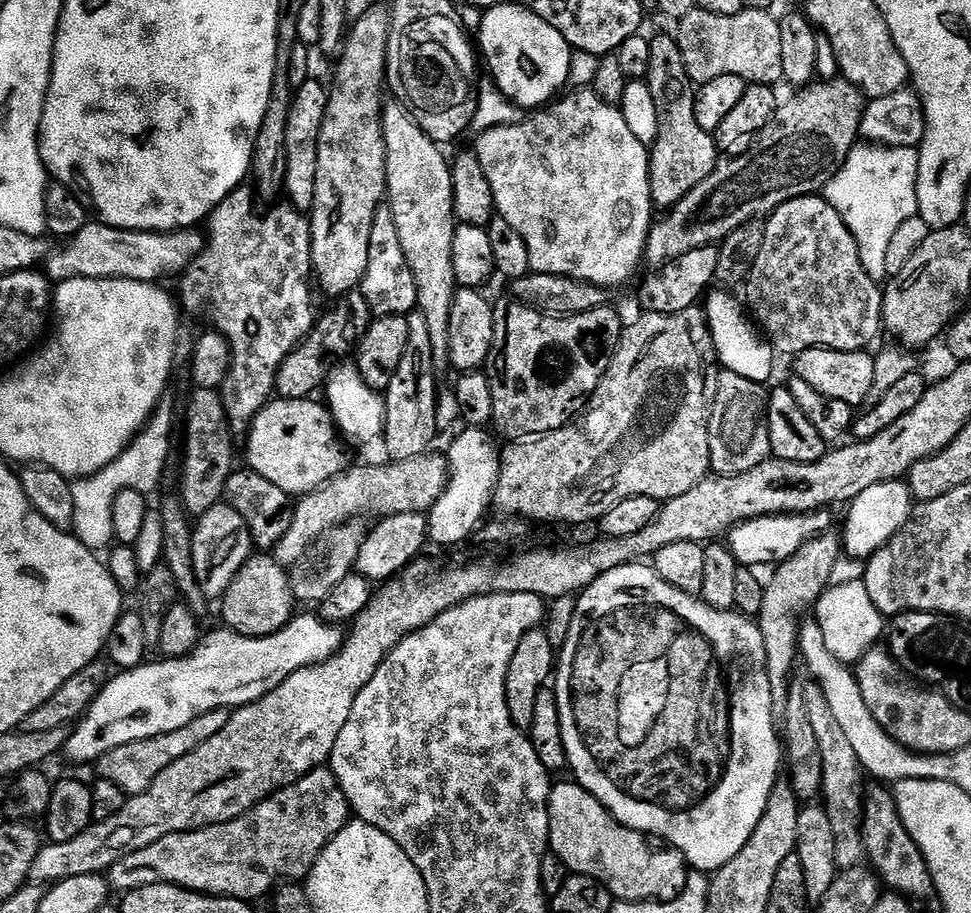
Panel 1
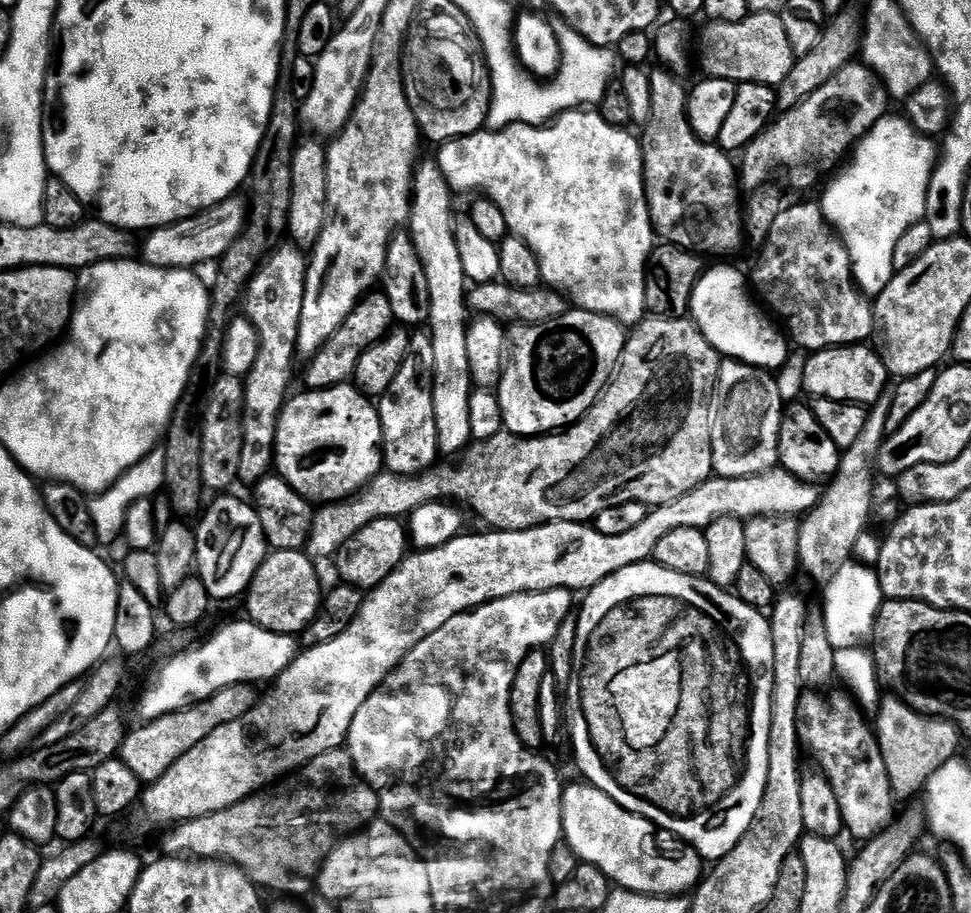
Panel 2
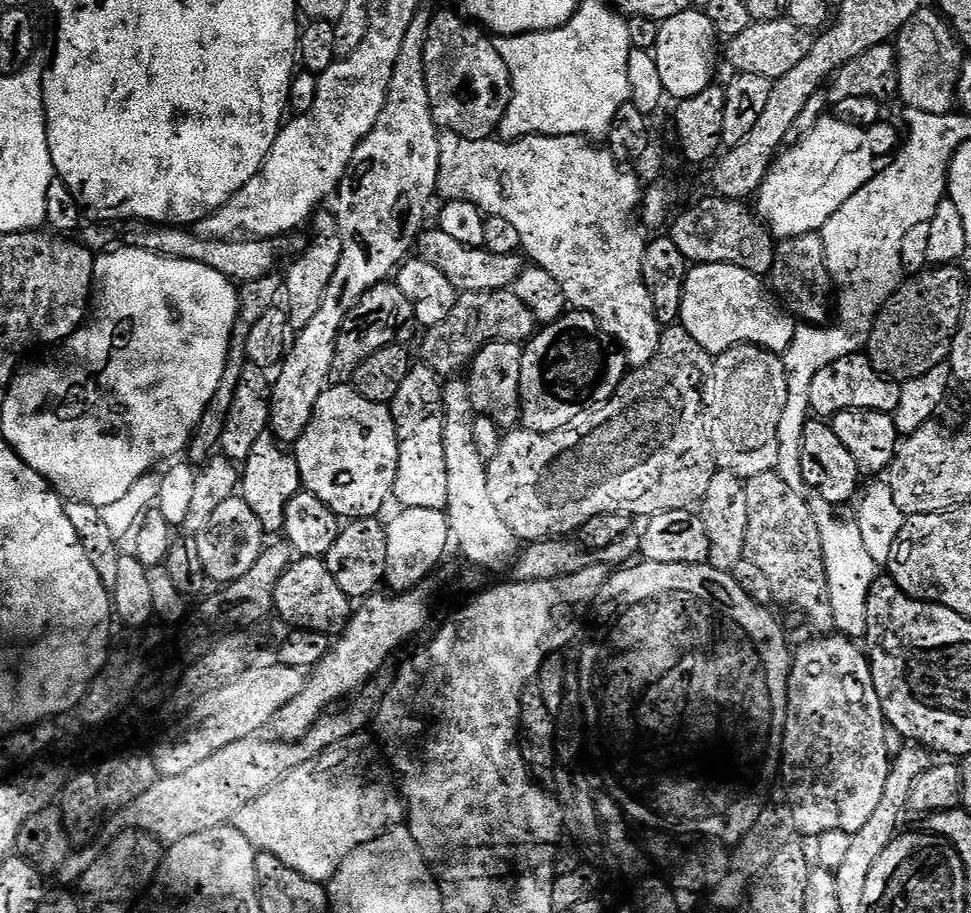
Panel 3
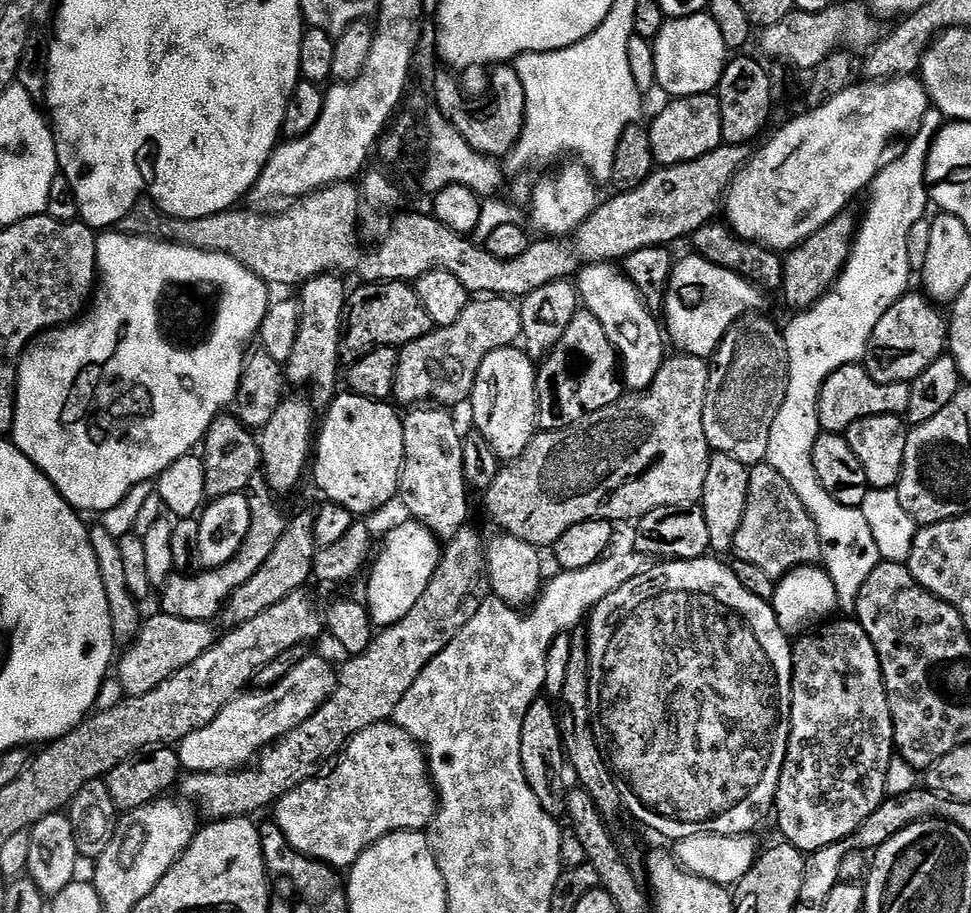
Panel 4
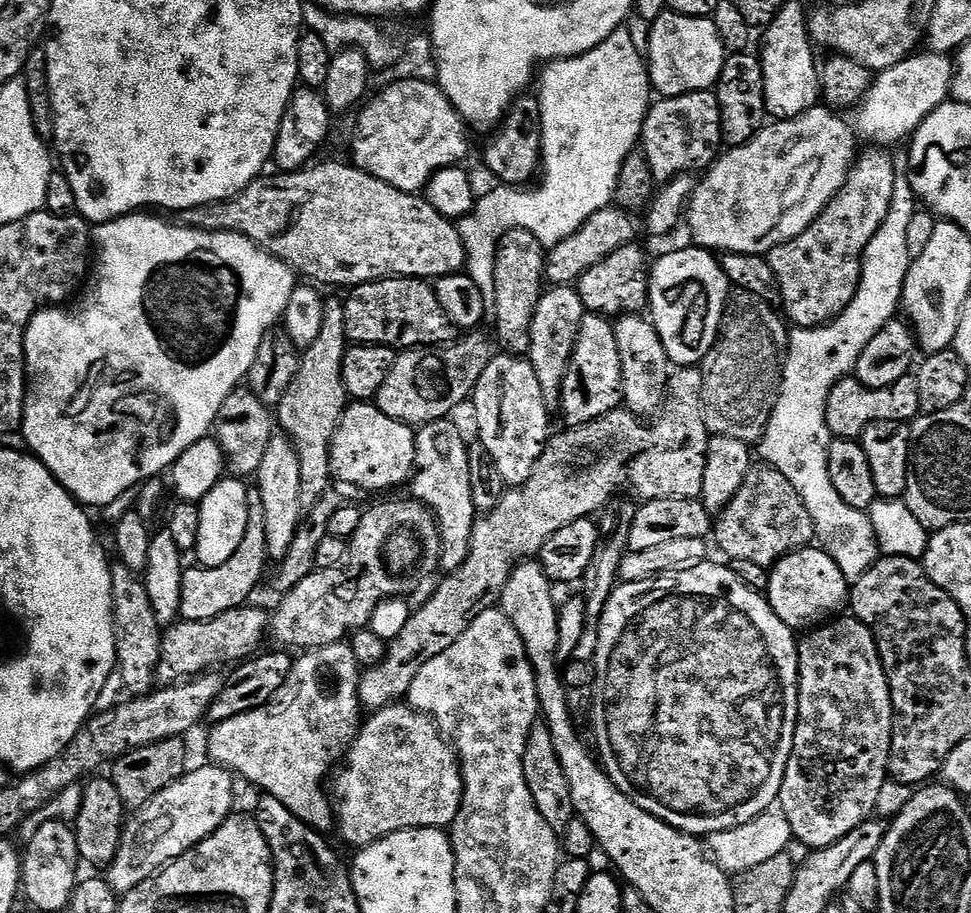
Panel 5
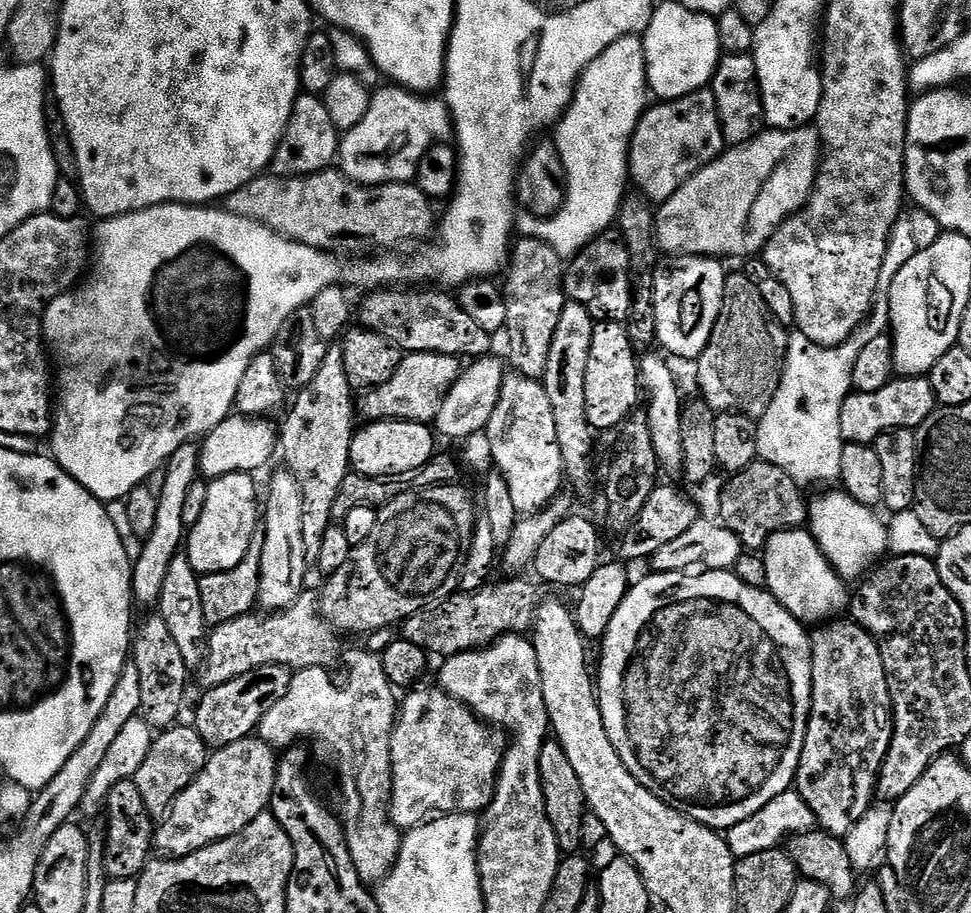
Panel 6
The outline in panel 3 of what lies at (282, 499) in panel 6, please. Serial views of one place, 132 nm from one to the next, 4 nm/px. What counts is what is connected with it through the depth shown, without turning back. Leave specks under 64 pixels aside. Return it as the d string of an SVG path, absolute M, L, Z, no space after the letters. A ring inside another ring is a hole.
M324 300L314 318L310 318L307 326L299 329L296 341L291 341L286 355L270 384L268 401L268 428L271 435L281 445L292 446L299 440L310 418L318 398L323 394L326 381L332 371L336 339L344 316L348 313L346 306L326 306ZM280 372L280 373L279 373ZM324 379L326 381L324 381Z

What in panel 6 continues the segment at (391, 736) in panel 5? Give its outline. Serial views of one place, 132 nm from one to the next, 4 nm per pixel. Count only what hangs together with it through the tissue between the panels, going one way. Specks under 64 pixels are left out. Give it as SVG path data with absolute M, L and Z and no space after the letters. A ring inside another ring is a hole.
M417 687L403 697L398 708L396 724L392 728L390 758L392 759L392 798L390 815L393 824L401 830L425 823L433 814L449 812L483 813L493 793L500 763L504 759L506 740L499 731L481 722L464 704L446 695L439 687Z

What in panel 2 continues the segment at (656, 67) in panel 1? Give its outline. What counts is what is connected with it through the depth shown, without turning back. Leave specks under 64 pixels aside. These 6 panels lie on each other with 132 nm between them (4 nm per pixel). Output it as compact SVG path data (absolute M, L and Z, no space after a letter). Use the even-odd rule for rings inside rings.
M659 71L649 75L650 114L642 128L644 189L652 227L663 243L674 248L728 258L746 244L737 165L732 165L733 157L723 148L697 138L688 124L686 88L673 73Z

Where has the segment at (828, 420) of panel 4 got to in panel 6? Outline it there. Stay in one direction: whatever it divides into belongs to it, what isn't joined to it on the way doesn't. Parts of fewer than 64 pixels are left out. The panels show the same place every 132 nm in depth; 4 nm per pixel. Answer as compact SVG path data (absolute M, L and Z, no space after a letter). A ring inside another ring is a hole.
M927 375L893 378L886 386L882 386L882 390L873 392L853 391L846 397L842 406L842 438L850 444L875 445L876 440L884 432L895 428L920 428L922 422L926 422L926 418L930 418L930 414L935 412L937 407L936 395Z

